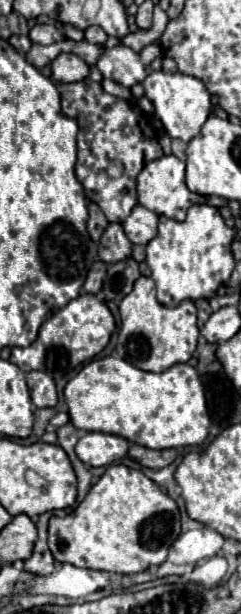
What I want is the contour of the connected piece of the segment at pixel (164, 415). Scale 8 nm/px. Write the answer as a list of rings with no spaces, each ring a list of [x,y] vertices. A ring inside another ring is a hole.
[[[104,356],[88,362],[64,388],[70,422],[78,430],[108,432],[126,440],[162,450],[202,444],[210,416],[204,386],[190,364],[176,364],[166,372],[144,372],[122,358]]]

